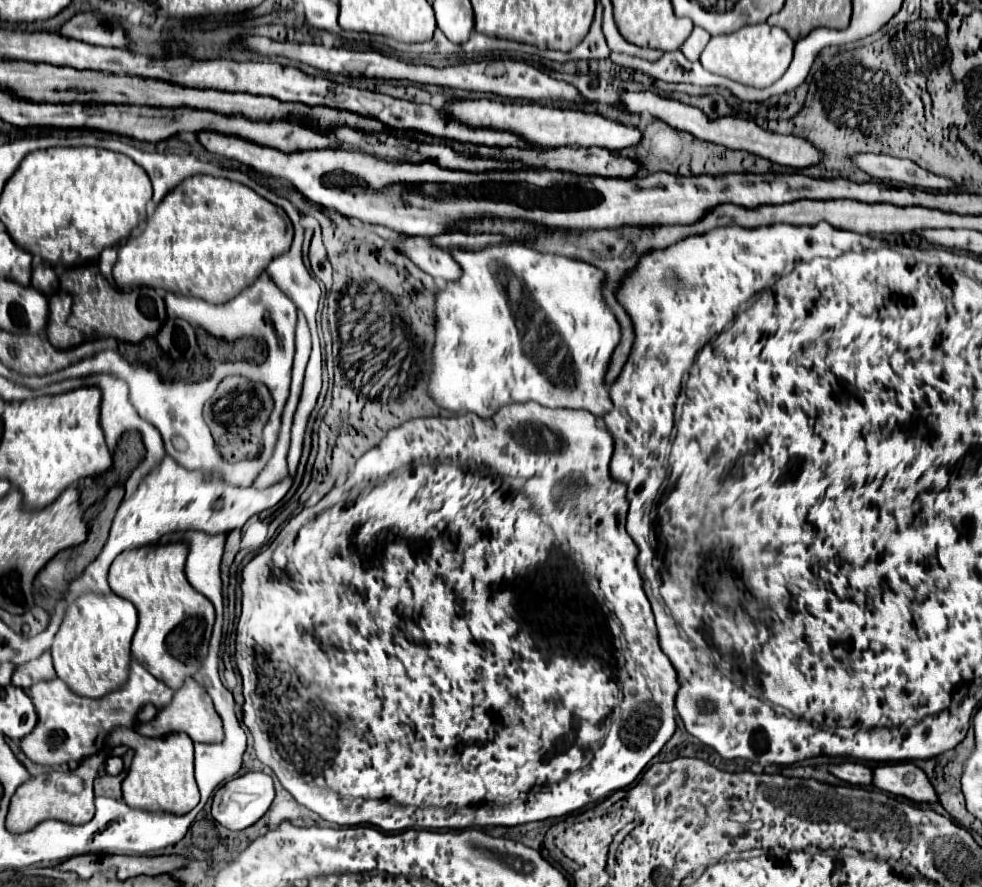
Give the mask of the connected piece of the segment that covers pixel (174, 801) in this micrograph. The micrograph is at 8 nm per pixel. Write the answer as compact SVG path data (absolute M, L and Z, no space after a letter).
M132 730L122 742L134 748L132 766L122 782L124 802L128 806L184 814L200 802L194 780L194 744L186 732L172 732L162 738L146 738Z

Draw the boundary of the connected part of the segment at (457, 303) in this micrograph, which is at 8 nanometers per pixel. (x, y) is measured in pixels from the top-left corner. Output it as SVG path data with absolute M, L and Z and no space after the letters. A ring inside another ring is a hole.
M508 240L486 244L480 250L462 250L460 246L454 246L450 254L460 266L462 276L458 280L446 282L436 294L436 338L430 352L430 372L426 388L428 398L450 416L474 412L480 418L490 418L504 404L536 402L546 408L588 410L596 418L602 418L612 408L610 390L606 388L606 374L612 354L622 338L620 322L602 296L606 272L598 270L586 260L564 254L538 252L534 248L528 248L524 242ZM528 334L540 334L540 338L530 344Z

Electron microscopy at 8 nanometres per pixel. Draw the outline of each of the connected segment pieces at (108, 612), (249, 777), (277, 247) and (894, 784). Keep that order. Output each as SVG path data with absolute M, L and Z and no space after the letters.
M84 592L74 600L62 620L62 626L52 644L52 660L56 674L76 694L98 698L118 690L128 678L130 642L136 632L138 614L132 602L110 594Z
M248 772L244 776L238 776L230 782L226 782L216 794L214 794L214 802L212 802L212 818L228 828L228 830L244 830L252 824L256 824L266 810L270 808L274 800L274 784L272 778L264 772Z
M194 174L168 192L168 196L158 204L154 216L146 220L144 230L138 236L132 236L118 248L114 280L122 286L148 284L182 296L202 298L210 304L226 304L240 290L250 286L250 282L254 282L254 278L258 278L258 274L276 256L284 254L290 248L290 242L292 222L280 206L268 202L240 182L214 178L208 174Z
M886 764L872 770L872 784L878 790L904 796L914 802L936 802L934 788L926 774L914 764Z

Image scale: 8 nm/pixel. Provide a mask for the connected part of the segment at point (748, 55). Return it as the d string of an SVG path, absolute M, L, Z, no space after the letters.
M760 22L760 24L742 26L740 30L736 30L732 34L712 36L700 56L700 62L706 70L710 70L714 74L726 76L726 78L742 82L746 86L766 88L766 86L774 84L778 78L782 78L782 74L790 66L792 48L794 48L794 40L788 36L788 32L784 28L768 26L766 22Z

